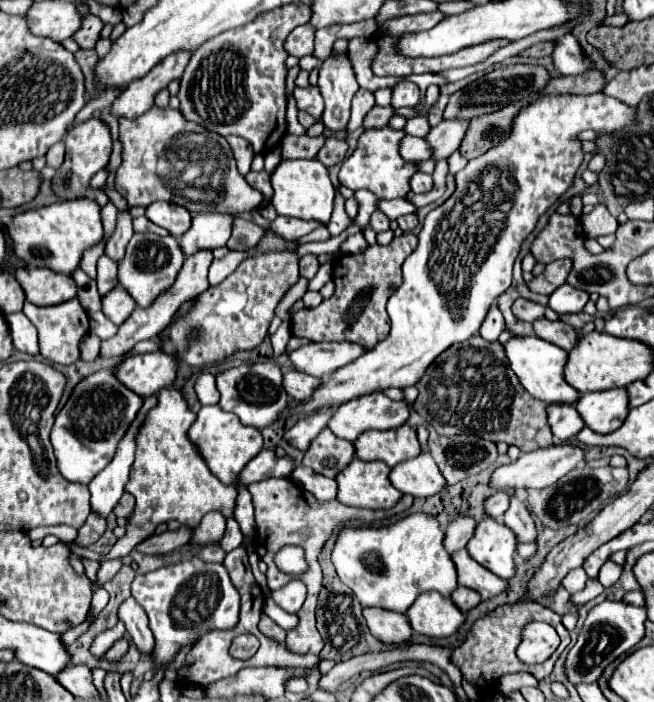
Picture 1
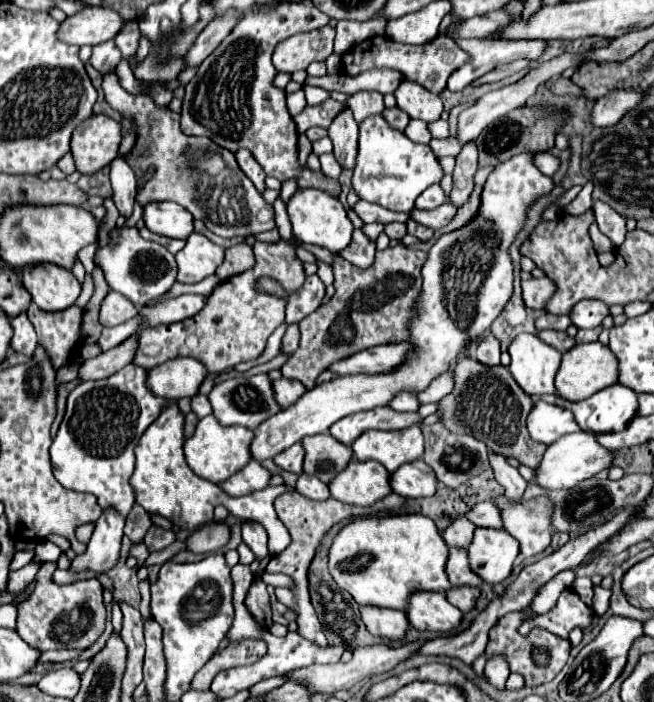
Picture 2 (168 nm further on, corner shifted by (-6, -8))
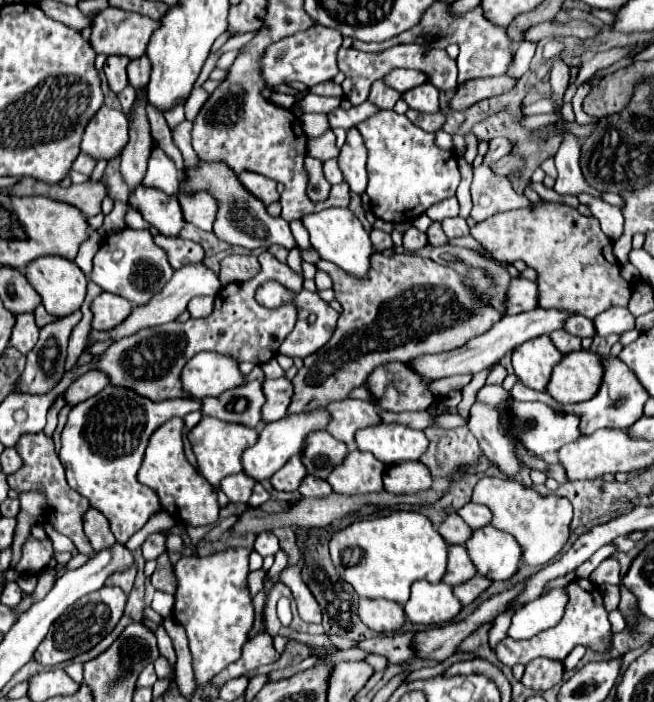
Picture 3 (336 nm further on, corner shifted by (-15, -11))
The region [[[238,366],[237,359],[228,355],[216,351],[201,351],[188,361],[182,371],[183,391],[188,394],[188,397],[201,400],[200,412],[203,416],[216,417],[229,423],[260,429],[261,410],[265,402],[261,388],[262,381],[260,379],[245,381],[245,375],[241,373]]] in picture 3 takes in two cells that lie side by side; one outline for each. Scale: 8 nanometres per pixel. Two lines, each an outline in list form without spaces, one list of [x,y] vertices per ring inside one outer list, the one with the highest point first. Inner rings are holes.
[[[201,351],[188,361],[182,371],[181,384],[183,385],[183,391],[188,394],[188,397],[202,400],[203,397],[217,397],[224,391],[240,387],[246,381],[244,373],[241,373],[241,369],[238,366],[237,359],[228,355],[217,353],[216,351]]]
[[[260,379],[248,380],[240,387],[224,391],[217,397],[203,397],[200,412],[203,416],[260,429],[261,410],[265,402],[261,382]]]

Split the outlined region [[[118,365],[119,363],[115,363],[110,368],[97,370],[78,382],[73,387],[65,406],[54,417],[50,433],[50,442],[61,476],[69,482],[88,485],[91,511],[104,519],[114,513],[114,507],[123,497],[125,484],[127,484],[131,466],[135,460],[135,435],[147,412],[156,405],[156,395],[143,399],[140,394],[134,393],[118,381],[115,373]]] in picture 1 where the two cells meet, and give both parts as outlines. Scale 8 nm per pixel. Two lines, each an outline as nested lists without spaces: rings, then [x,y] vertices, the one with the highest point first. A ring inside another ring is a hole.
[[[118,365],[97,370],[78,382],[65,406],[54,417],[50,442],[57,468],[69,482],[91,483],[94,476],[113,460],[118,444],[143,406],[143,397],[118,381],[115,373]]]
[[[156,395],[144,399],[133,425],[122,438],[122,442],[118,444],[115,457],[94,476],[88,485],[91,511],[100,518],[107,519],[110,514],[114,513],[114,507],[123,497],[125,484],[127,484],[131,466],[135,460],[135,435],[145,415],[151,408],[154,408],[154,405],[156,405]]]

